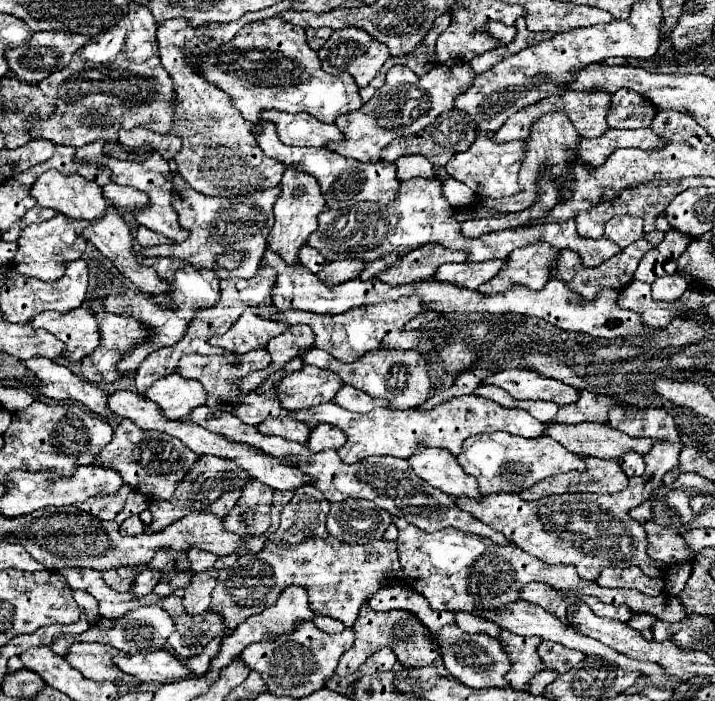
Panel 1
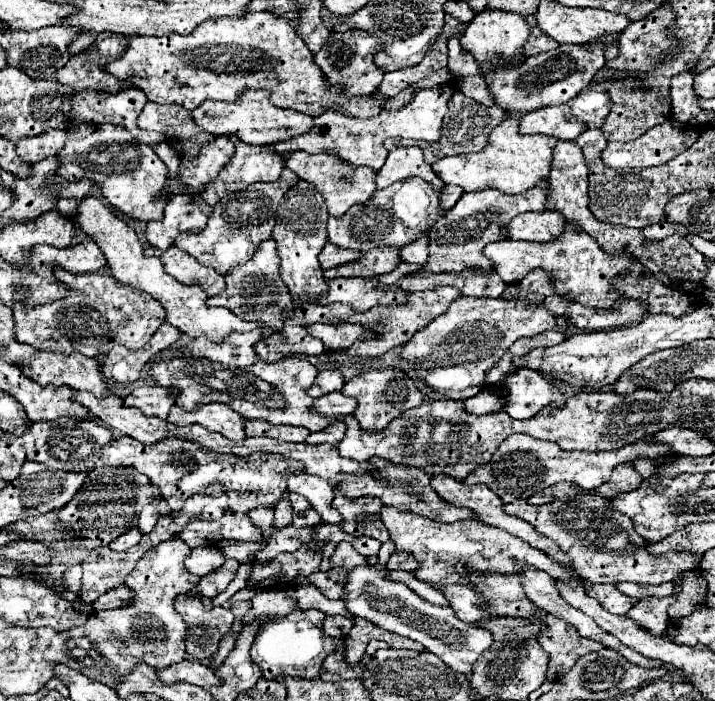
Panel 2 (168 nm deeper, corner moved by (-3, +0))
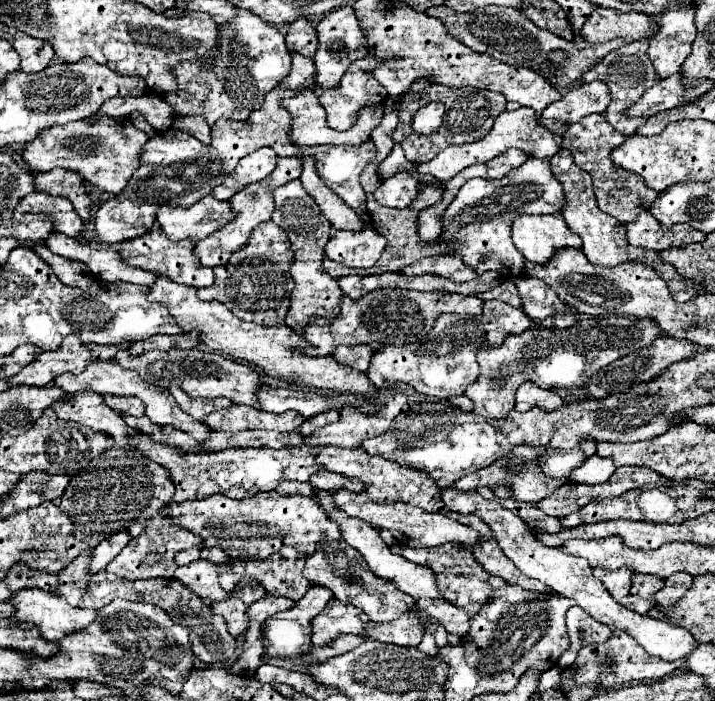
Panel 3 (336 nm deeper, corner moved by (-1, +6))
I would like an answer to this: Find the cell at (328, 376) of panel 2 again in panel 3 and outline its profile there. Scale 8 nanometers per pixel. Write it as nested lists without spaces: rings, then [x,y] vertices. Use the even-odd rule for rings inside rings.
[[[369,345],[339,346],[339,349],[335,353],[337,353],[339,361],[349,363],[355,369],[367,371],[369,359],[373,355],[373,349],[369,349]]]

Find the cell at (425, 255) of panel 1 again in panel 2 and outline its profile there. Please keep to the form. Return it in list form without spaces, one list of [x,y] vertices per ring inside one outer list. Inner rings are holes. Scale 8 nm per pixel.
[[[537,183],[531,191],[521,195],[505,195],[497,189],[485,189],[485,191],[473,191],[463,193],[463,197],[455,203],[447,215],[443,215],[431,229],[429,237],[429,259],[427,263],[415,273],[417,277],[423,277],[425,273],[441,273],[441,271],[463,271],[467,267],[479,267],[485,271],[493,269],[493,263],[483,255],[483,247],[491,241],[505,239],[501,227],[509,223],[513,217],[527,213],[527,211],[545,211],[545,183]]]

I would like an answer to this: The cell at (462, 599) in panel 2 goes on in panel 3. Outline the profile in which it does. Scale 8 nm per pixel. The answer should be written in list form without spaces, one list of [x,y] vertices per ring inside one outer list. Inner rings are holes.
[[[317,491],[317,499],[321,501],[321,505],[325,505],[325,511],[329,513],[329,517],[333,517],[333,521],[339,523],[341,527],[341,535],[347,541],[347,545],[351,545],[353,549],[357,549],[363,559],[367,561],[369,569],[381,577],[381,579],[389,579],[393,581],[403,593],[411,595],[411,597],[431,597],[431,599],[441,599],[441,591],[437,589],[437,577],[433,575],[431,569],[423,567],[423,565],[413,565],[411,561],[405,561],[405,557],[401,555],[393,555],[389,551],[389,547],[383,543],[383,539],[379,537],[379,531],[373,529],[369,523],[361,521],[361,519],[353,519],[347,517],[345,513],[341,513],[333,503],[331,503],[331,495],[327,491]]]

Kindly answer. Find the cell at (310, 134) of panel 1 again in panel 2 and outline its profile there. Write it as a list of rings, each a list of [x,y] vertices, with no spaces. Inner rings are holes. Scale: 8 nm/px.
[[[245,91],[235,103],[205,101],[197,109],[193,109],[191,115],[195,123],[203,127],[203,131],[215,135],[235,135],[249,145],[275,145],[295,135],[305,135],[313,127],[313,117],[271,105],[267,91]]]

